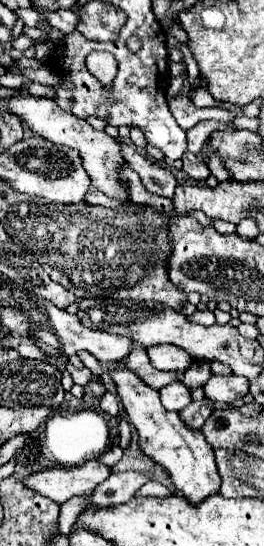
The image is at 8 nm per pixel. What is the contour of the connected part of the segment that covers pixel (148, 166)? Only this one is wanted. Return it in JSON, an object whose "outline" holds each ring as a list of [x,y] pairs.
{"outline":[[[122,143],[122,155],[126,157],[128,165],[140,175],[144,187],[150,193],[156,193],[156,195],[162,195],[162,197],[168,197],[168,199],[174,197],[176,177],[172,175],[170,169],[164,169],[154,159],[150,161],[150,157],[144,151],[130,147],[130,145],[124,145],[124,143]]]}

